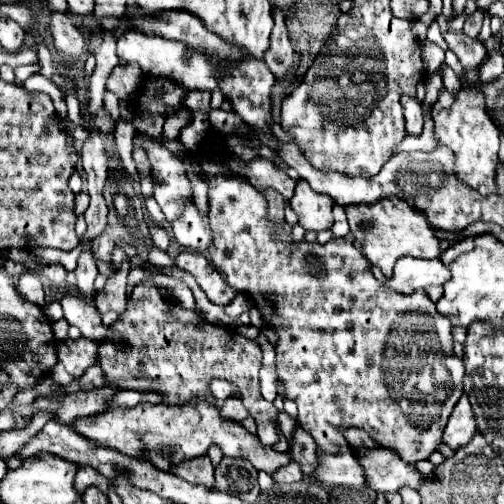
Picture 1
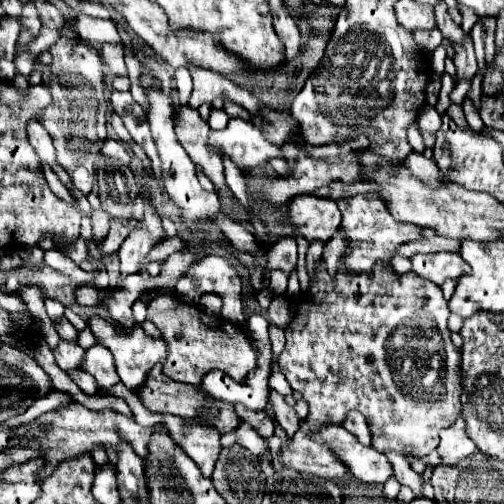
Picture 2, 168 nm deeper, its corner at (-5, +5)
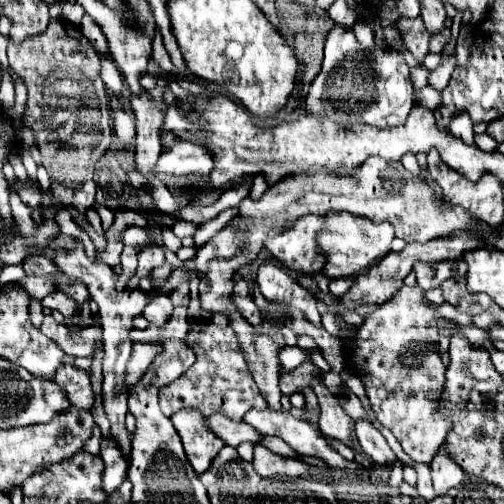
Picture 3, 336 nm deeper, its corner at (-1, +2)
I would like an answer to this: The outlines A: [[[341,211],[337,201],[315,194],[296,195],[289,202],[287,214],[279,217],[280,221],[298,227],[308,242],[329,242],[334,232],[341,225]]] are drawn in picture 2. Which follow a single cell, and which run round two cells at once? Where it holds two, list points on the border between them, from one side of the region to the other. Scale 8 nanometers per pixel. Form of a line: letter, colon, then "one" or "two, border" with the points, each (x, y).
A: one

